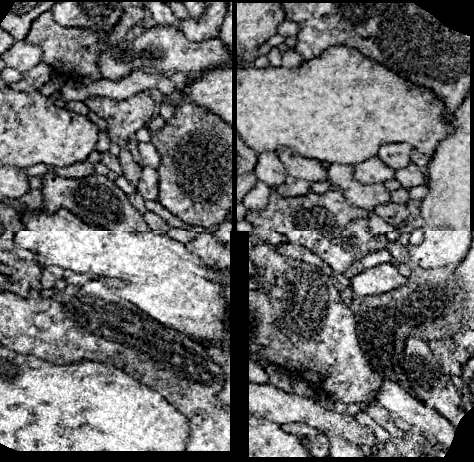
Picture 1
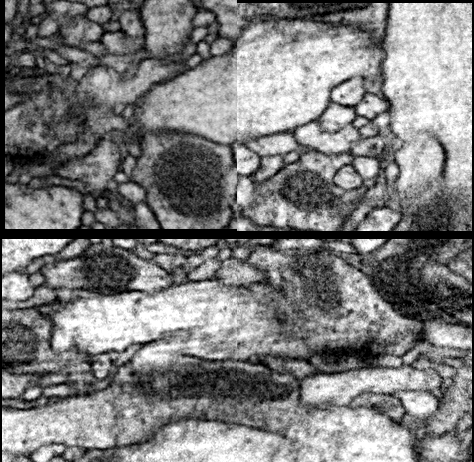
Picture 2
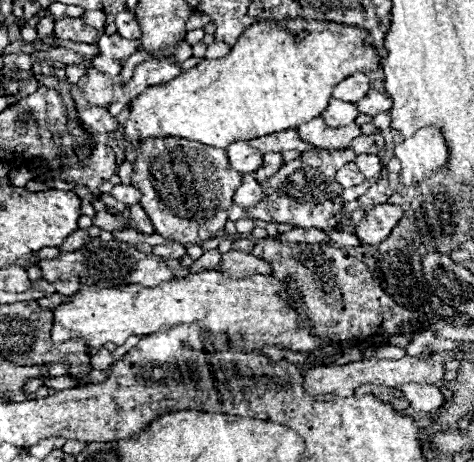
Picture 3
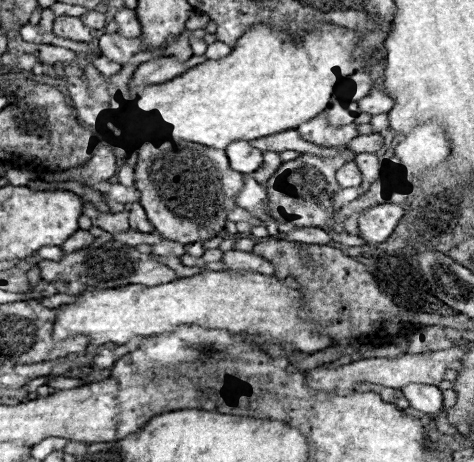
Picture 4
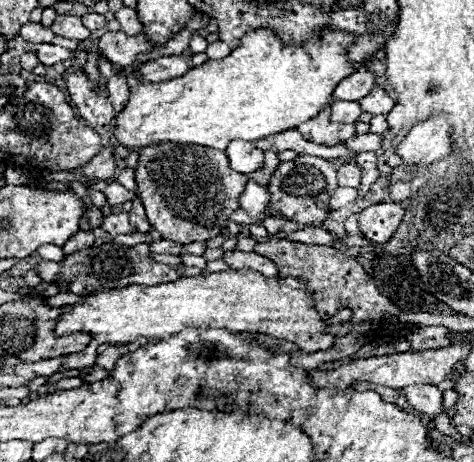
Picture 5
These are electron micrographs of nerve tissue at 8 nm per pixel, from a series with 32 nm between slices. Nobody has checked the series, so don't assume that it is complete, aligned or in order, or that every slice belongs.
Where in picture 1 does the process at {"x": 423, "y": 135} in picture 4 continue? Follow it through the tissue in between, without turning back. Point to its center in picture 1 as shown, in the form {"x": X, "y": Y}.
{"x": 447, "y": 243}

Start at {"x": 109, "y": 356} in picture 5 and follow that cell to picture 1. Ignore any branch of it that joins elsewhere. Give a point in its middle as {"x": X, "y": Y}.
{"x": 50, "y": 276}

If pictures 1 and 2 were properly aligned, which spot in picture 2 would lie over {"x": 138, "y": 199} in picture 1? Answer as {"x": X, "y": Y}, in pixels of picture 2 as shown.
{"x": 140, "y": 248}

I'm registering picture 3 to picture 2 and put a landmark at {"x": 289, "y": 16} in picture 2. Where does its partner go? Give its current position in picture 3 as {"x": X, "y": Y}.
{"x": 291, "y": 13}

